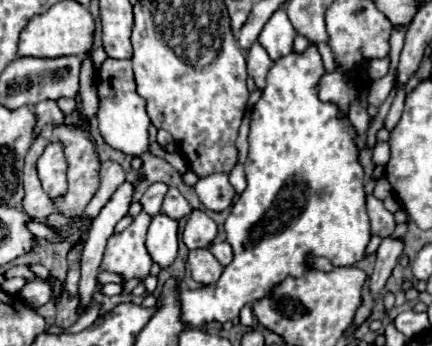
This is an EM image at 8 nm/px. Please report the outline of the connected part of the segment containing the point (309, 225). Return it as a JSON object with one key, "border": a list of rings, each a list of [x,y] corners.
{"border":[[[310,43],[306,47],[304,53],[296,53],[292,51],[288,57],[282,57],[280,61],[276,61],[272,65],[272,69],[268,71],[268,83],[258,99],[258,103],[254,105],[254,111],[252,111],[252,117],[250,117],[250,135],[248,135],[248,143],[250,143],[250,151],[248,151],[248,161],[246,161],[246,181],[248,181],[248,187],[244,189],[244,193],[238,197],[238,201],[232,205],[232,211],[226,219],[226,235],[228,235],[228,243],[232,245],[234,249],[234,261],[224,267],[224,273],[222,277],[212,283],[212,285],[206,285],[206,287],[200,287],[196,291],[188,291],[188,289],[182,289],[180,291],[180,301],[182,301],[182,321],[190,327],[204,327],[206,323],[212,323],[212,321],[218,321],[218,323],[226,323],[226,321],[232,321],[238,317],[240,309],[246,305],[246,303],[254,303],[258,301],[260,297],[266,297],[270,295],[270,291],[280,283],[284,281],[286,277],[302,277],[308,269],[310,269],[310,263],[308,263],[308,253],[312,257],[328,257],[336,267],[348,267],[348,265],[354,265],[358,263],[362,257],[364,257],[364,249],[370,241],[370,221],[368,221],[368,215],[366,215],[366,195],[364,195],[364,169],[360,165],[360,149],[356,147],[356,129],[354,125],[348,121],[346,115],[340,115],[340,107],[338,105],[332,105],[332,103],[326,103],[326,101],[320,101],[318,93],[316,93],[316,85],[320,83],[320,77],[324,75],[324,65],[322,65],[322,57],[318,53],[318,47],[314,43]]]}

